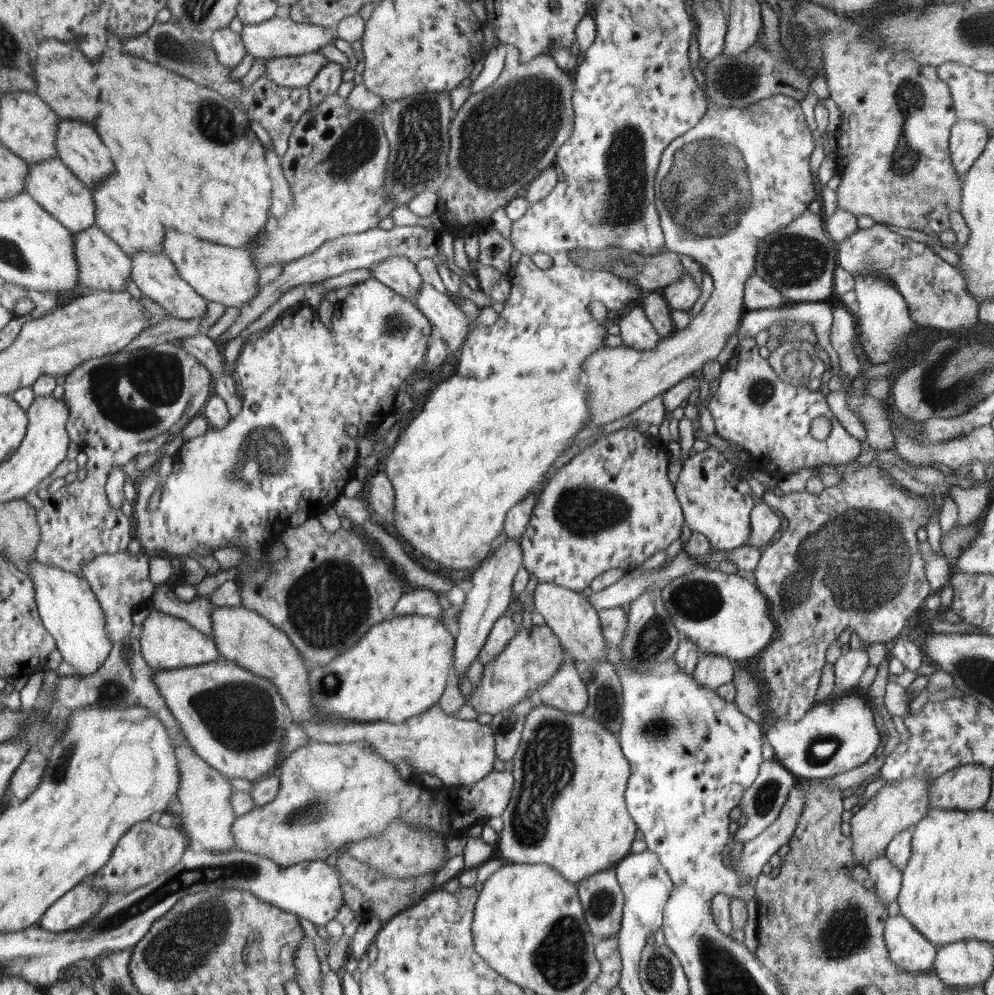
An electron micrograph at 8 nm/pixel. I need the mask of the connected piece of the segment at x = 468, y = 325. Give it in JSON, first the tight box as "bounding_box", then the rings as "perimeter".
{"bounding_box":[415,282,473,353],"perimeter":[[[427,282],[421,284],[416,298],[415,304],[431,324],[436,325],[438,338],[444,340],[449,353],[458,350],[473,327],[470,318],[447,293],[436,290]]]}

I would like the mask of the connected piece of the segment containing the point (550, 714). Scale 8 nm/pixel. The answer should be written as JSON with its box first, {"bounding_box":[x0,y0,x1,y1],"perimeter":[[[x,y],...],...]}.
{"bounding_box":[496,704,637,886],"perimeter":[[[538,704],[528,713],[525,722],[512,758],[512,797],[501,814],[504,827],[498,833],[496,853],[508,863],[550,865],[576,886],[588,876],[614,868],[631,852],[637,826],[625,801],[630,763],[622,752],[618,735],[606,730],[585,713],[564,712]]]}

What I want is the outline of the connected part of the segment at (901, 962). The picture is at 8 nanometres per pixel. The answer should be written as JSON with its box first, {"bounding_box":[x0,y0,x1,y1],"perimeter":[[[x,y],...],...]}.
{"bounding_box":[884,914,938,973],"perimeter":[[[901,914],[890,916],[885,923],[884,943],[890,961],[908,973],[932,970],[938,946],[924,938]]]}

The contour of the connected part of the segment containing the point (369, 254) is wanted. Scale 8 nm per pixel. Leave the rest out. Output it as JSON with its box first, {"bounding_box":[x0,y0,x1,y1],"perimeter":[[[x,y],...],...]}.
{"bounding_box":[215,225,441,350],"perimeter":[[[422,225],[395,226],[390,230],[374,227],[358,234],[346,234],[330,240],[320,247],[320,249],[316,249],[312,254],[284,264],[281,275],[260,289],[250,302],[244,304],[238,319],[234,321],[224,334],[215,339],[216,344],[223,350],[224,346],[232,338],[236,338],[244,328],[272,306],[282,294],[296,286],[319,283],[338,276],[343,272],[349,274],[349,272],[353,272],[356,269],[370,270],[372,266],[377,265],[381,260],[396,255],[404,255],[414,264],[422,259],[432,259],[441,250],[438,241],[439,234],[440,231],[437,229],[427,229]]]}

